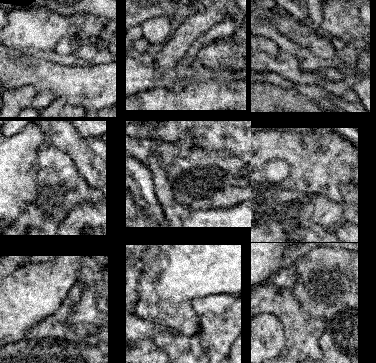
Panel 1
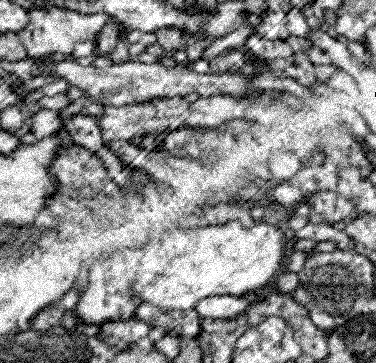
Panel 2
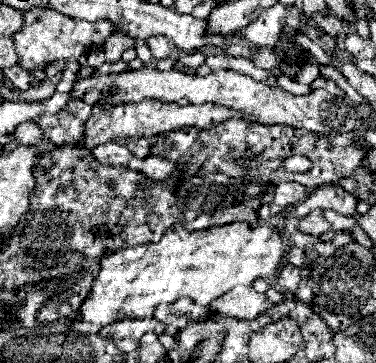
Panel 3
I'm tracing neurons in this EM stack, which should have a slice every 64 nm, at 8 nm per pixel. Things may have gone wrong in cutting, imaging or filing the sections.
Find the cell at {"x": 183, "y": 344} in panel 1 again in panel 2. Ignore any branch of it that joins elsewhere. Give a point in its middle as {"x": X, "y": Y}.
{"x": 169, "y": 345}

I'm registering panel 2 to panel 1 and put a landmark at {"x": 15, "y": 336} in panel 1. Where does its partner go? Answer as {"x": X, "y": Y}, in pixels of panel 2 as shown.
{"x": 24, "y": 326}

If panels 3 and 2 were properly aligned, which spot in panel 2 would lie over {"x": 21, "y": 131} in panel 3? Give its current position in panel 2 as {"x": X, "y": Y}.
{"x": 30, "y": 127}

